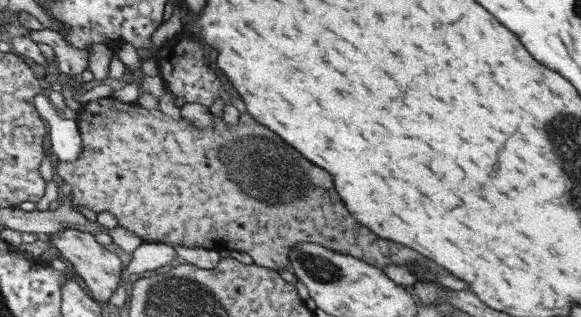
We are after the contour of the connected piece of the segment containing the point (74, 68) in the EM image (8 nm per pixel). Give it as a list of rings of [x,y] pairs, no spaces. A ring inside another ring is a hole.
[[[50,29],[29,31],[27,35],[36,44],[45,44],[54,50],[54,60],[58,62],[57,70],[63,74],[81,74],[87,70],[89,64],[89,53],[87,48],[75,48],[70,46],[62,34]]]

